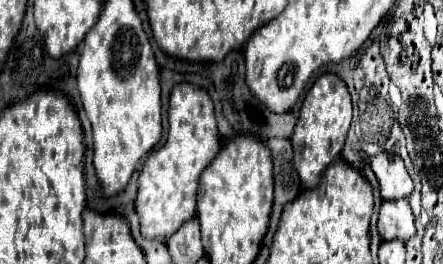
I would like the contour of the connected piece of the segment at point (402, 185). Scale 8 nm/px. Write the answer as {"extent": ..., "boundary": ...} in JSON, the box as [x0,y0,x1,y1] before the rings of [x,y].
{"extent":[369,151,413,199],"boundary":[[[381,151],[377,155],[371,155],[369,161],[373,173],[377,175],[383,199],[407,197],[413,191],[413,181],[403,165],[403,159],[397,153]]]}

